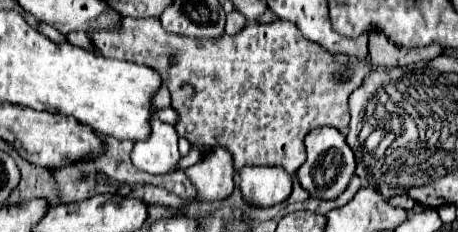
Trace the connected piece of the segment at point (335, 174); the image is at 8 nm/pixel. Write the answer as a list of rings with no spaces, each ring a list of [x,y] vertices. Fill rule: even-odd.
[[[318,127],[310,131],[310,135],[306,137],[306,153],[308,153],[308,159],[296,173],[300,185],[312,197],[318,197],[324,201],[332,201],[338,195],[342,195],[356,171],[356,159],[350,145],[346,143],[346,137],[334,127]]]

